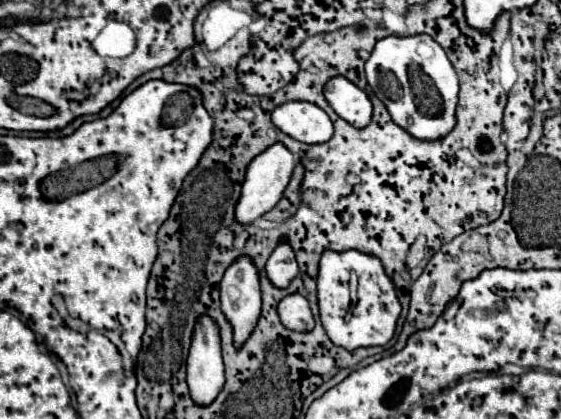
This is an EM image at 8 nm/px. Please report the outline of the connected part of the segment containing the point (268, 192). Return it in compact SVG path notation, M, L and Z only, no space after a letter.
M273 144L271 148L267 148L263 154L259 154L247 168L245 174L245 182L243 182L243 192L241 198L237 202L235 208L235 216L241 224L251 224L255 222L259 216L263 216L265 212L269 212L283 196L283 190L289 184L289 178L293 174L295 168L295 158L293 154L283 146L283 144Z

